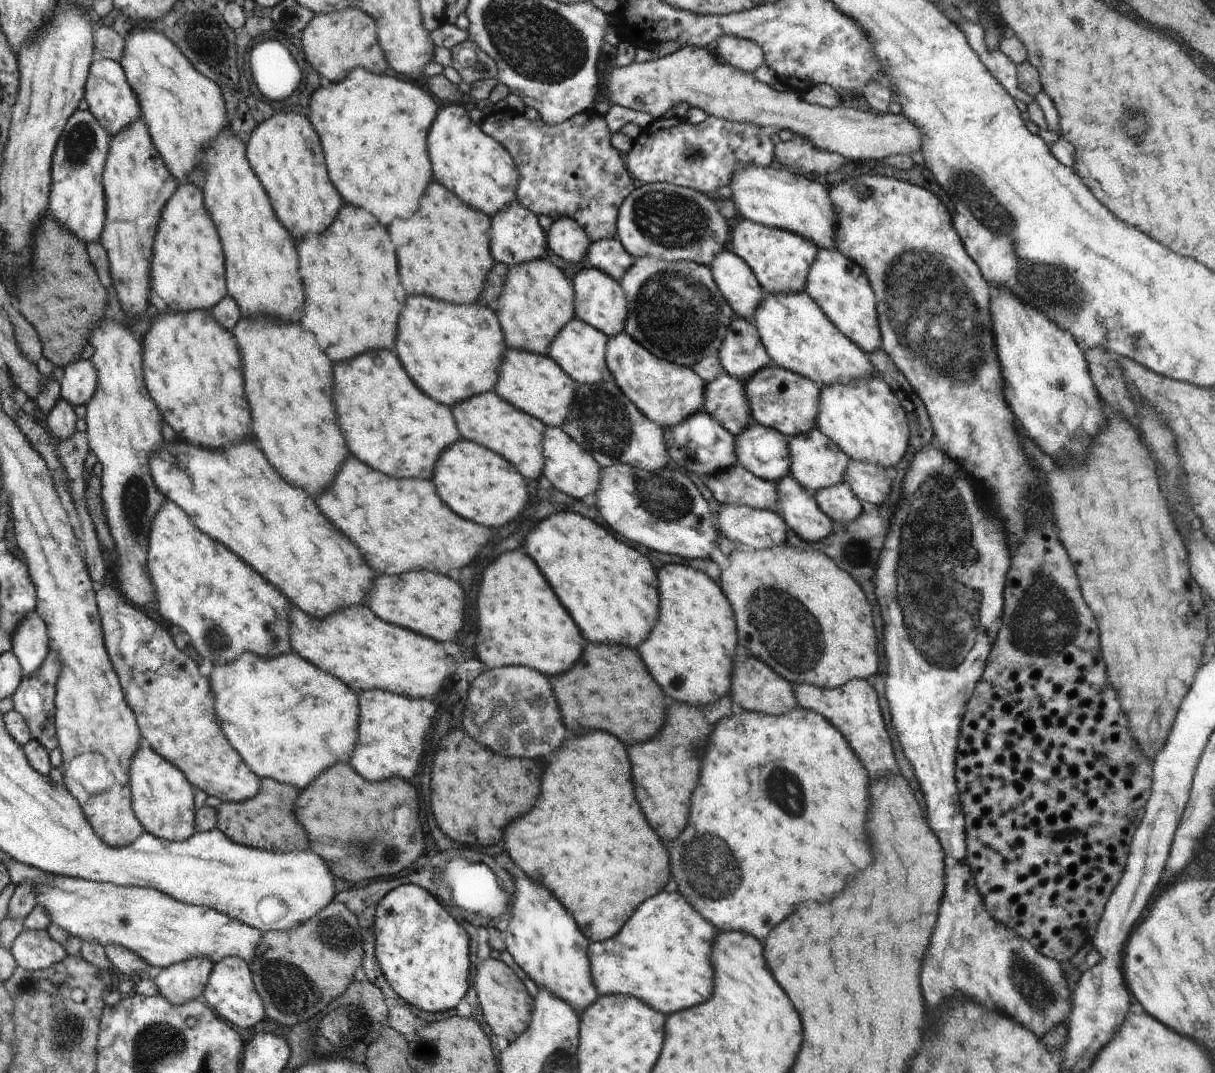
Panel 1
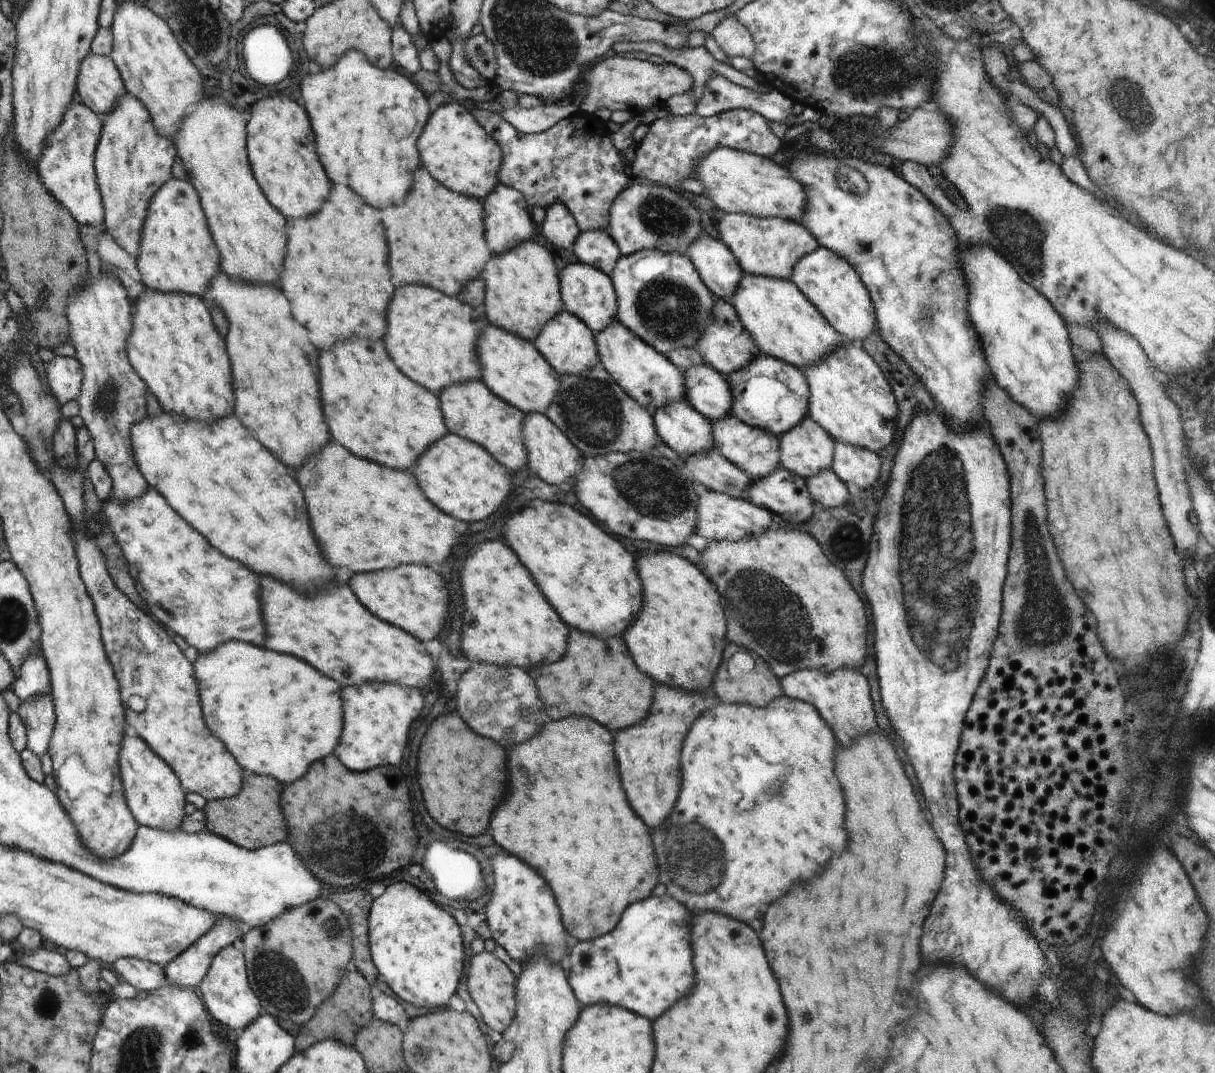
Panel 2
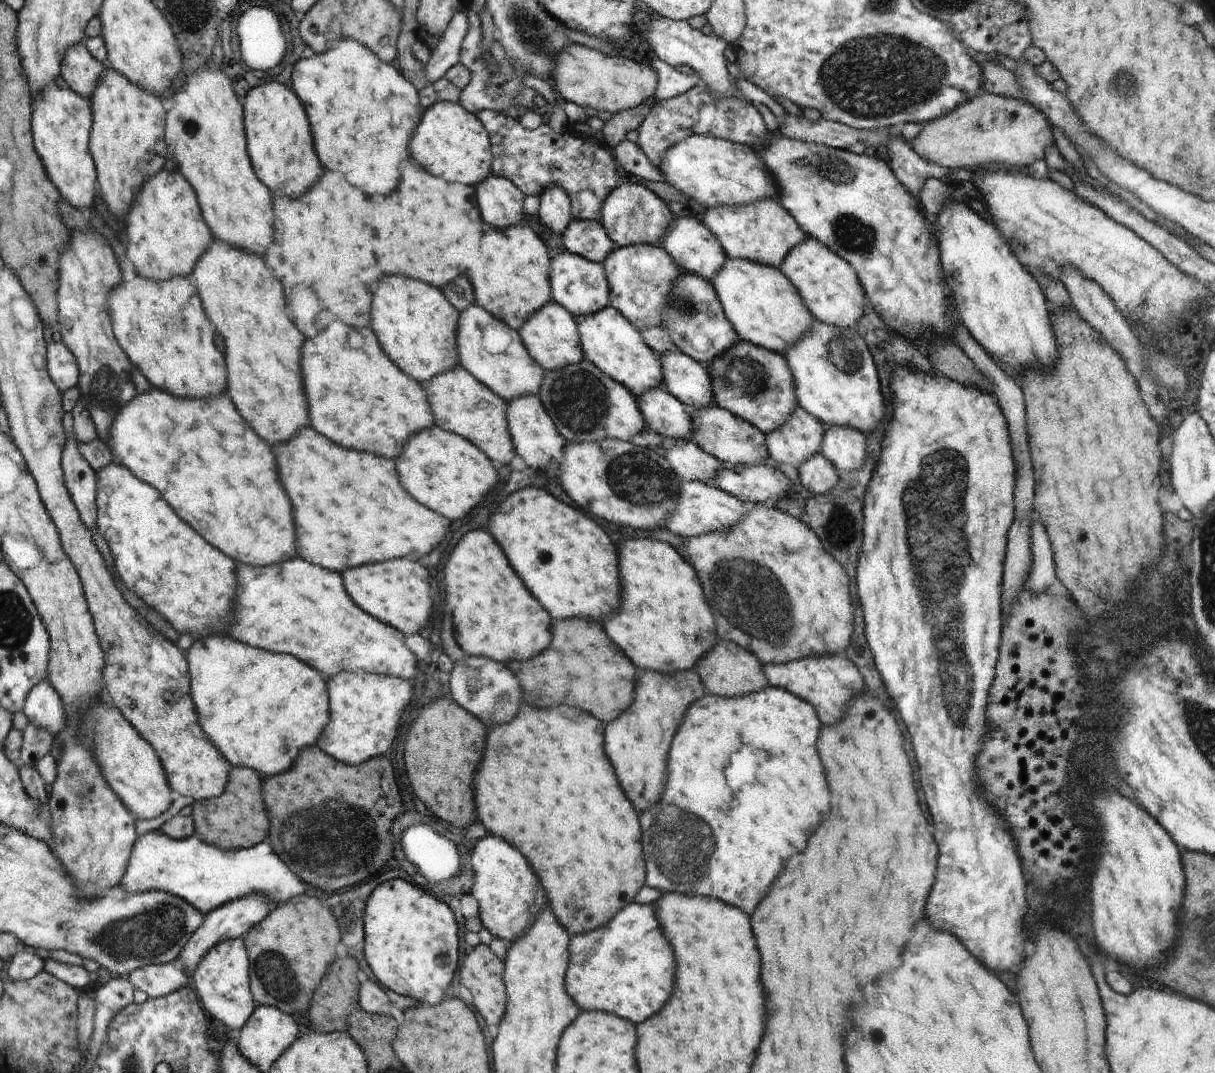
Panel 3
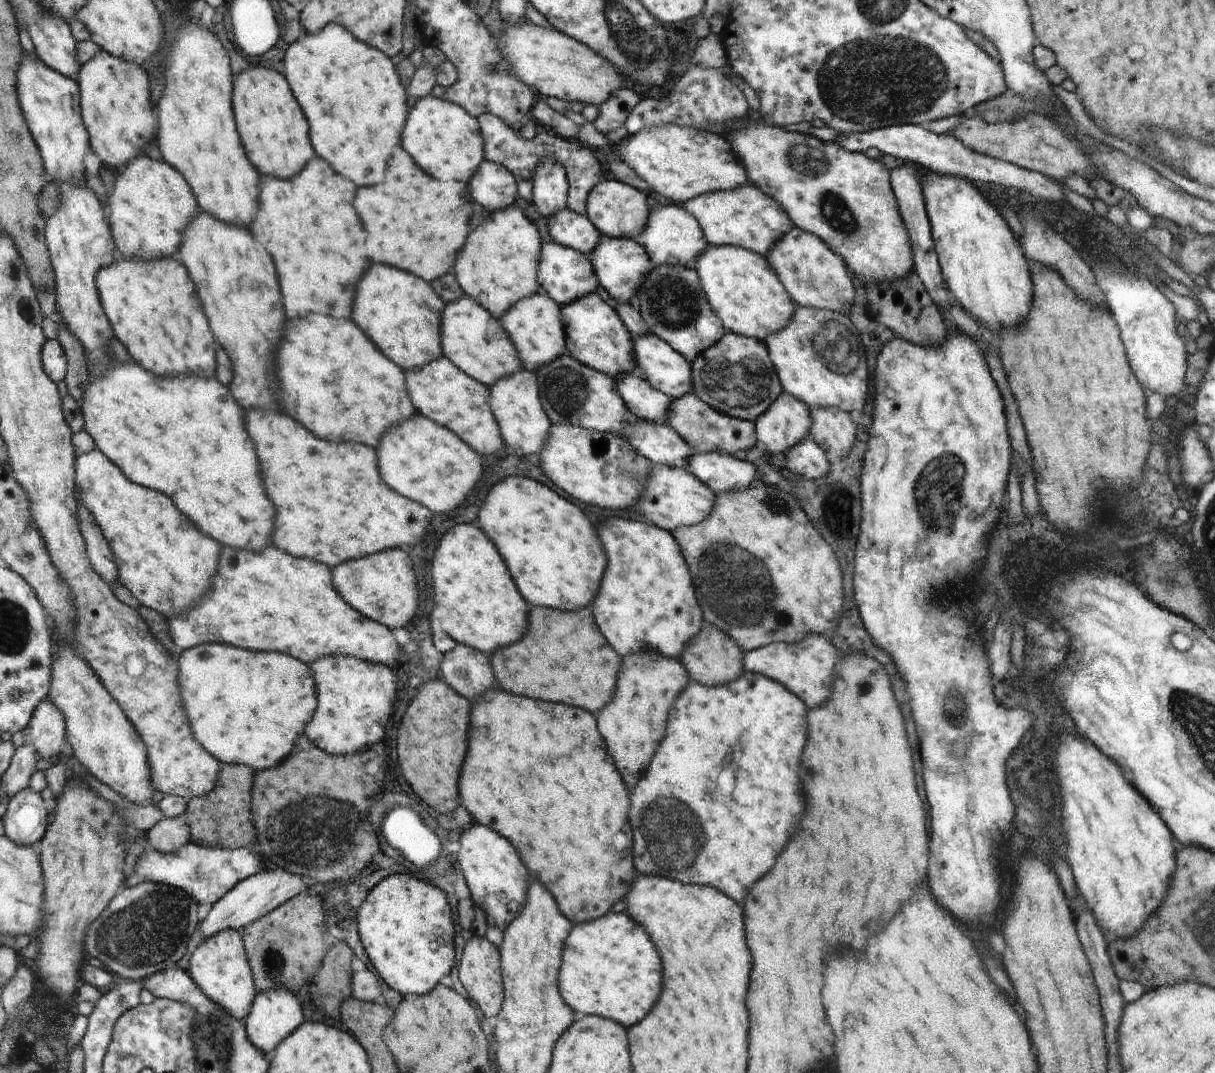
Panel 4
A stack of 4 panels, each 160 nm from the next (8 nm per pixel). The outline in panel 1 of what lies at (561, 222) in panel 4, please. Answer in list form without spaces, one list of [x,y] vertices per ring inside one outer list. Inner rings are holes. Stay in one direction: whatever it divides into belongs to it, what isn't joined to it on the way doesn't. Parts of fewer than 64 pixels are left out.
[[[618,238],[592,242],[587,259],[594,268],[607,273],[616,281],[619,281],[626,274],[626,271],[636,260],[626,252]]]

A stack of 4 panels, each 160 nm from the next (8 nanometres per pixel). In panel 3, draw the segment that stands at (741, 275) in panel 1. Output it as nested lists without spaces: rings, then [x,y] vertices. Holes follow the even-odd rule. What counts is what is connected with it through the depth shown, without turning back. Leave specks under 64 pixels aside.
[[[681,216],[660,246],[669,252],[684,272],[694,273],[710,282],[723,268],[728,258],[717,236],[714,236],[706,225],[694,217]]]

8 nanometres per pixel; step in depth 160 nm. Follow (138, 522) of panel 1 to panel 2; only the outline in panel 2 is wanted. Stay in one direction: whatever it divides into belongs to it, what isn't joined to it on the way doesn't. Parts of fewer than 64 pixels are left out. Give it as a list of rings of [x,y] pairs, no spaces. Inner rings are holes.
[[[99,274],[98,282],[93,278],[92,282],[88,283],[88,288],[83,288],[75,297],[69,297],[67,316],[72,329],[72,340],[68,342],[76,349],[75,357],[83,366],[85,374],[81,394],[77,400],[80,407],[79,415],[91,434],[96,458],[102,462],[110,475],[113,484],[111,496],[124,505],[146,495],[150,485],[139,471],[133,453],[132,430],[148,416],[148,394],[147,384],[140,380],[141,376],[135,371],[128,356],[129,337],[133,331],[132,308],[120,283],[110,274]]]

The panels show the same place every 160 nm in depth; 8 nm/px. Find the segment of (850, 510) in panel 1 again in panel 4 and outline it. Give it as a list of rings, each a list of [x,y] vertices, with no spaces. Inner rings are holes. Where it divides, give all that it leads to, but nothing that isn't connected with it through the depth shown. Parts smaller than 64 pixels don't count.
[[[810,437],[792,447],[786,452],[785,457],[788,470],[806,476],[810,480],[818,480],[826,476],[830,470],[825,450]]]

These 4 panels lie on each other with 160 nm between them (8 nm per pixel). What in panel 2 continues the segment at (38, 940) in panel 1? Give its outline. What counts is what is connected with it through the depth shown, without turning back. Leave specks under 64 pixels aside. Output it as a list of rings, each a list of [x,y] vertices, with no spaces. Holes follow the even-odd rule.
[[[43,946],[27,953],[19,953],[19,955],[18,964],[55,977],[65,975],[72,969],[64,955],[60,955],[54,950],[48,950]]]

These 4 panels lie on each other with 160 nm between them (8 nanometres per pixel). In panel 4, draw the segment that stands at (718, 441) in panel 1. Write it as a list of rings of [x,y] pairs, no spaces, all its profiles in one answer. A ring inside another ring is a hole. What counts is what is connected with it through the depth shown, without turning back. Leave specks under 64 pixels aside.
[[[638,373],[620,375],[615,380],[616,390],[632,411],[633,419],[668,424],[672,398],[654,388]]]

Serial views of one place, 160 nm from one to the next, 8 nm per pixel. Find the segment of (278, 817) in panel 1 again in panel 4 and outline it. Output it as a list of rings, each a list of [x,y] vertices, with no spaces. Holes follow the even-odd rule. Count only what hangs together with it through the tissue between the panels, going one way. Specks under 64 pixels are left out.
[[[223,763],[219,774],[219,784],[208,795],[190,799],[183,819],[191,832],[194,844],[208,847],[239,849],[253,847],[257,839],[257,830],[253,825],[252,770],[246,765]]]

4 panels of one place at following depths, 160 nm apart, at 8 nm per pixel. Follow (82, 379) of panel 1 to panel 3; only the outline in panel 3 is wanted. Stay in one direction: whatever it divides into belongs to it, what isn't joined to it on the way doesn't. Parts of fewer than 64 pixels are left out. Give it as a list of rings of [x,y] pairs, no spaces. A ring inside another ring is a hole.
[[[52,342],[48,345],[48,372],[60,392],[74,388],[79,384],[81,372],[78,361],[71,353],[71,349],[62,342]]]

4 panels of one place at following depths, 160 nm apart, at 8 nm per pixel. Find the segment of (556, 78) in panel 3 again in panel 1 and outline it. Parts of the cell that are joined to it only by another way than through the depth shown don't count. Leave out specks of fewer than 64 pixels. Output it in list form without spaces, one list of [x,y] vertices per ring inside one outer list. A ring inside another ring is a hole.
[[[684,45],[662,58],[643,63],[632,61],[625,67],[616,66],[610,72],[608,90],[612,105],[650,113],[654,119],[662,117],[680,102],[686,102],[707,115],[733,123],[790,130],[794,135],[808,139],[817,149],[838,153],[849,161],[868,163],[895,154],[910,155],[920,150],[923,139],[919,128],[902,114],[872,114],[842,104],[830,108],[806,102],[794,92],[776,91],[756,79],[754,73],[744,72],[730,63],[719,63],[712,49],[706,47]]]

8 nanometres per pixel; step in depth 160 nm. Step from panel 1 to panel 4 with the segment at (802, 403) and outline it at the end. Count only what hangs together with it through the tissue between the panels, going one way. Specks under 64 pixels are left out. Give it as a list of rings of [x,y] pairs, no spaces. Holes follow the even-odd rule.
[[[725,331],[715,345],[706,349],[690,364],[693,393],[719,413],[734,418],[754,422],[763,412],[768,410],[768,407],[775,402],[778,395],[783,391],[765,342],[754,337],[745,337],[732,331]]]

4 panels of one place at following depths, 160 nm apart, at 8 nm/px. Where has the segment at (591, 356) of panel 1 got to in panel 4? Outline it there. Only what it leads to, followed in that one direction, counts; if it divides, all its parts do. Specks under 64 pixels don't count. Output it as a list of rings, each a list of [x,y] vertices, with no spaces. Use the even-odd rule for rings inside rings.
[[[540,290],[531,297],[520,299],[518,304],[508,310],[500,318],[502,329],[506,329],[512,342],[515,344],[524,368],[534,373],[548,363],[567,353],[567,333],[564,326],[561,305],[546,292]]]

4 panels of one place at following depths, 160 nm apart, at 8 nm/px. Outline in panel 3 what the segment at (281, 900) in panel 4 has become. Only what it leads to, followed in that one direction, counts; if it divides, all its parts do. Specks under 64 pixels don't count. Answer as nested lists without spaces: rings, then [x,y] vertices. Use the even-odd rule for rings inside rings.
[[[248,895],[247,897],[233,900],[231,903],[218,907],[214,911],[210,911],[206,914],[206,922],[191,936],[190,942],[183,948],[183,954],[180,955],[182,970],[186,973],[194,971],[204,956],[218,944],[224,942],[224,940],[244,938],[252,926],[256,926],[270,914],[270,910],[274,906],[276,906],[276,903],[272,903],[264,895]]]

